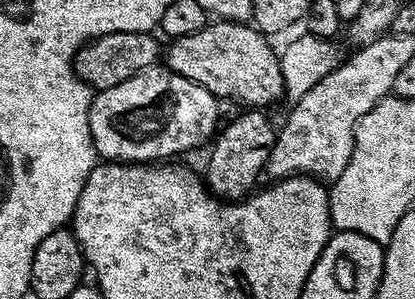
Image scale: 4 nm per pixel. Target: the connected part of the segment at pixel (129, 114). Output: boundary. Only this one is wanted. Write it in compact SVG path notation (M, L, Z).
M156 64L137 72L137 76L129 76L129 80L124 80L121 84L113 84L113 88L98 91L92 97L89 108L89 132L96 155L100 159L151 164L156 160L174 159L171 158L174 154L183 154L202 142L210 143L221 126L219 106L220 99L205 88L193 84L193 80L185 80L185 76L167 69L166 65Z

